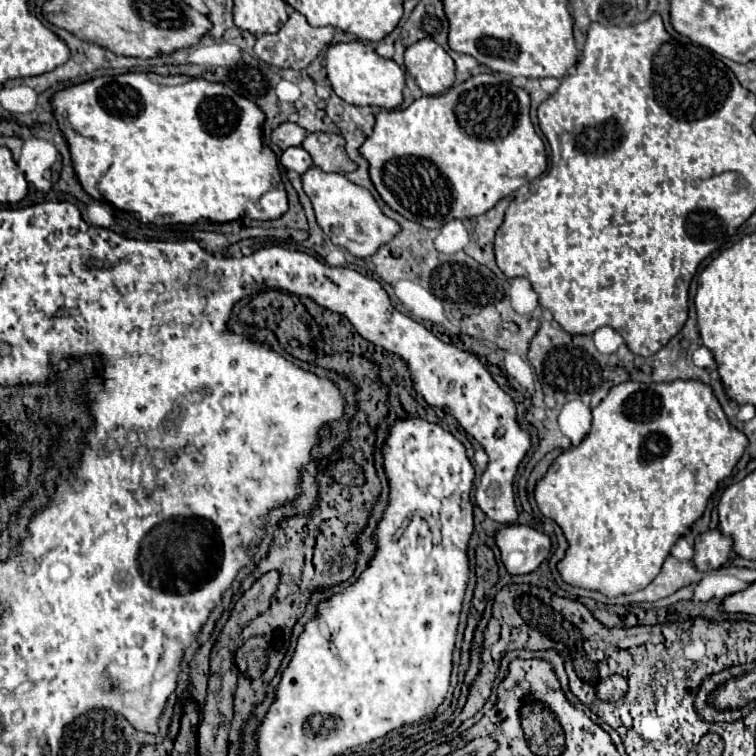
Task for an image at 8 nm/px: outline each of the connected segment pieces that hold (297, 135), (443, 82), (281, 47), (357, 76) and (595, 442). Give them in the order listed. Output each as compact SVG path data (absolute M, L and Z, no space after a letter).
M282 123L274 133L272 133L272 143L276 143L282 151L288 147L300 147L302 141L306 139L308 131L302 129L296 123Z
M422 39L408 47L404 65L424 95L444 93L456 79L452 57L432 39Z
M292 11L286 25L274 33L274 35L260 35L256 45L254 45L254 53L266 61L268 65L274 67L282 67L282 69L306 69L322 49L326 49L332 43L334 37L334 27L326 25L326 27L312 27L304 15L300 15L298 11Z
M362 41L336 43L326 53L326 73L334 93L352 105L376 105L382 109L396 109L402 105L404 71L392 61L376 55L376 51Z
M676 379L672 383L650 383L650 385L626 381L620 385L614 385L608 391L608 395L598 403L598 407L592 409L592 417L594 417L594 421L592 421L590 433L582 439L582 443L578 447L562 451L562 455L550 465L546 477L542 481L538 481L534 497L536 497L536 503L542 511L542 515L554 519L562 527L562 531L570 543L564 561L558 565L562 579L572 587L594 589L594 591L600 591L608 597L628 595L628 593L636 593L636 591L644 589L660 573L660 567L662 567L664 559L670 555L672 545L686 533L686 529L692 523L696 523L702 517L702 513L704 513L709 499L717 490L720 481L732 473L734 465L742 457L742 453L748 445L748 439L740 429L730 425L730 421L728 421L726 413L722 411L712 387L702 383L702 381L692 381L692 379L690 381Z

